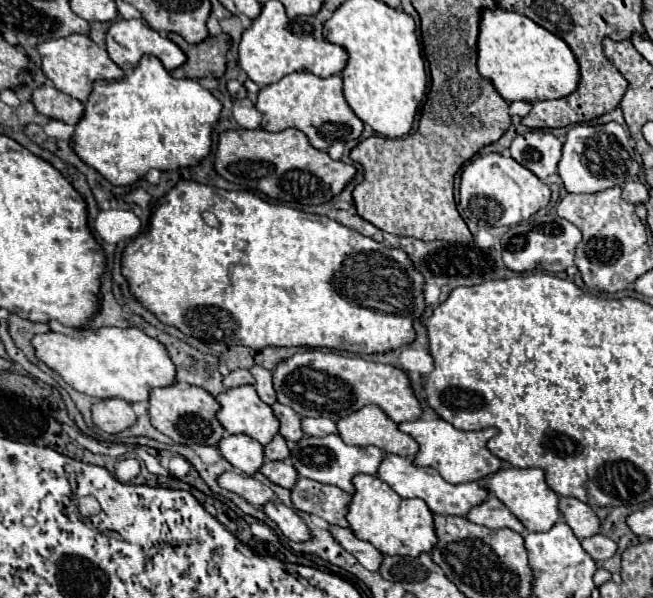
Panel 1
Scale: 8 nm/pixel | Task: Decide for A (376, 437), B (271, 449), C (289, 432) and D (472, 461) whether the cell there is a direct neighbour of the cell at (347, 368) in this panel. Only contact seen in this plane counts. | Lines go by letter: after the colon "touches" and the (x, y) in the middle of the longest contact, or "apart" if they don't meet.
A: touches (366, 406)
B: apart
C: touches (290, 408)
D: touches (406, 421)

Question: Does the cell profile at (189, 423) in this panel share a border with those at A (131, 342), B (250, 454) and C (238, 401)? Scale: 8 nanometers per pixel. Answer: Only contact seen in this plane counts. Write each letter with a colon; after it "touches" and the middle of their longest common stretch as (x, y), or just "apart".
A: touches (158, 387)
B: touches (220, 438)
C: touches (216, 418)

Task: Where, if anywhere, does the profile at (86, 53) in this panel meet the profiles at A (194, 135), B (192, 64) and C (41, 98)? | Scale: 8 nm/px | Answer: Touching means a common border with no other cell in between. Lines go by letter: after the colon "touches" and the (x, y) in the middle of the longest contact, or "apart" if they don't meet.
A: touches (104, 80)
B: apart
C: touches (65, 92)

